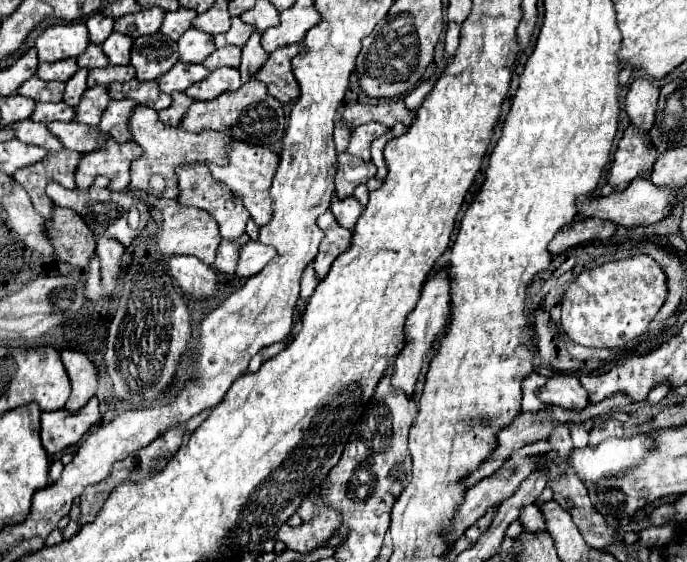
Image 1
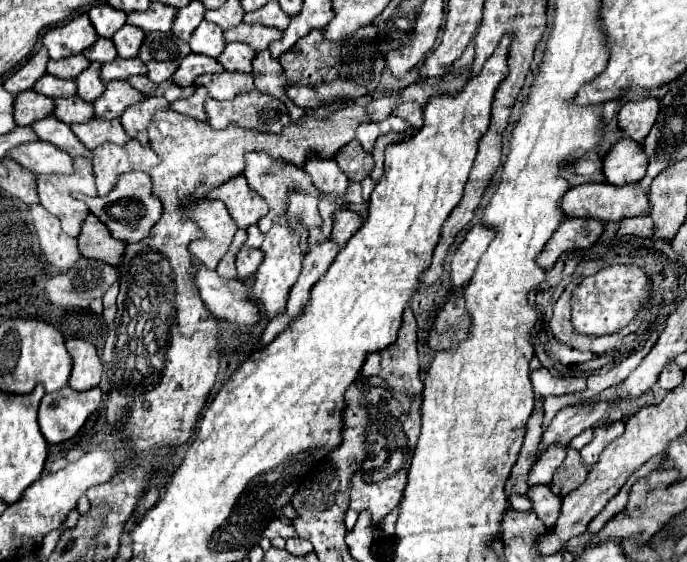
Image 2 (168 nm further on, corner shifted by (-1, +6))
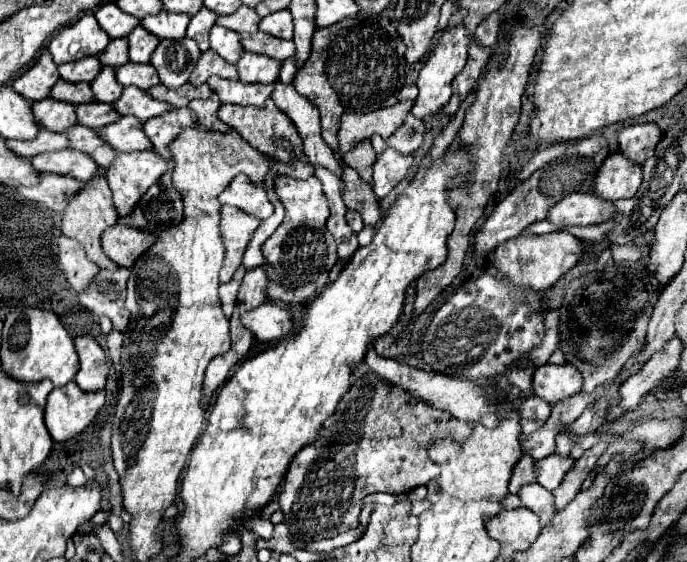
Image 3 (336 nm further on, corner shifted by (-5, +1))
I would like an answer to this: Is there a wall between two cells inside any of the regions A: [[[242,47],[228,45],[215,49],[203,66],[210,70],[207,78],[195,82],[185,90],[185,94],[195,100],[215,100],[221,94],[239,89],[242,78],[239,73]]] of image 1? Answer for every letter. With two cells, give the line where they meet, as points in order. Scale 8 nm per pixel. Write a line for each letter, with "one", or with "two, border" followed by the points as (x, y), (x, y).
A: two, border (237, 69), (235, 67), (219, 66), (210, 71)

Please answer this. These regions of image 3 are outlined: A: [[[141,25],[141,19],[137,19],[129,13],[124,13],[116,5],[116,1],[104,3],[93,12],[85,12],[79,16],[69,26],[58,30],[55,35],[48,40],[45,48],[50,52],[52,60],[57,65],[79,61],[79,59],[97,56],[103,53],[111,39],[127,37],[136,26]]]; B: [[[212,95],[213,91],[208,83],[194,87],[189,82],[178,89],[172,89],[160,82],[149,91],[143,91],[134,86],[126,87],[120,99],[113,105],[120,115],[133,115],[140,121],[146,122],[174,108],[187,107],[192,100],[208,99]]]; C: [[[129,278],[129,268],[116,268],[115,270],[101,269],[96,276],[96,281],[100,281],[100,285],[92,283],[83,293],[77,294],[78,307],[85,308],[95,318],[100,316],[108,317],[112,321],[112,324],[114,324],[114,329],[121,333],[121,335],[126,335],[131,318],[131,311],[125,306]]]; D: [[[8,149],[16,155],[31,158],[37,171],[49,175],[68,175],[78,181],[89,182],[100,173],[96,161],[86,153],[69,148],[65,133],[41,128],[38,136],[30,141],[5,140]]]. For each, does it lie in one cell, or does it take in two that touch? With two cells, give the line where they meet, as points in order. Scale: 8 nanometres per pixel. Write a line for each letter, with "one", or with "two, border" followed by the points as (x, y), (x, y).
A: two, border (94, 11), (93, 15), (99, 26), (111, 38)
B: two, border (146, 91), (155, 98), (168, 102), (174, 107)
C: one
D: two, border (68, 148), (40, 152), (31, 158)

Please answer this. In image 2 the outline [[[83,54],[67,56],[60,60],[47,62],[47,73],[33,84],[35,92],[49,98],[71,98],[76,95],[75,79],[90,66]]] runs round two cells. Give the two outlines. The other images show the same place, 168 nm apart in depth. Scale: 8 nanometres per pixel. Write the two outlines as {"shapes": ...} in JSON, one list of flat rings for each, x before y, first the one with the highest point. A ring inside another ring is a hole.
{"shapes":[[[76,54,75,56,67,56,60,60,51,60,47,62,47,73,60,79,76,79,90,66,89,60,83,54]],[[46,73,33,84,35,92,49,98,71,98,76,95,75,79,60,79]]]}

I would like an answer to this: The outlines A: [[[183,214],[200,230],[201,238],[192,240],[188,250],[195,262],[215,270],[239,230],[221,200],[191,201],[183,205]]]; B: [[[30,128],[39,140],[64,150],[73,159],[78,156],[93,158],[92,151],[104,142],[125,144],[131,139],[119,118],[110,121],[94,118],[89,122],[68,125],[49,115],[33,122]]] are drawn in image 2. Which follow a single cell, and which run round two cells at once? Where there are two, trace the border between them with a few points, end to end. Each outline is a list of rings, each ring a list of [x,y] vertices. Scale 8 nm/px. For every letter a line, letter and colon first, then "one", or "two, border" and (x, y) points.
A: one
B: two, border (69, 124), (75, 136), (91, 151)

